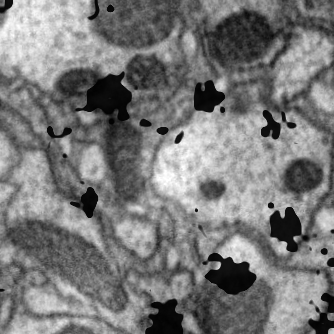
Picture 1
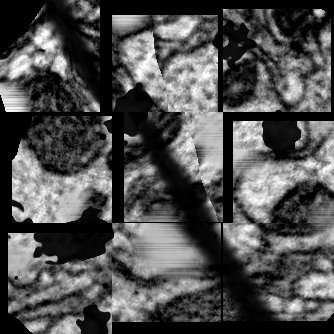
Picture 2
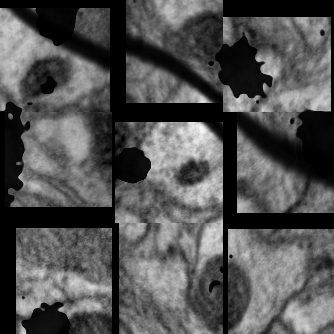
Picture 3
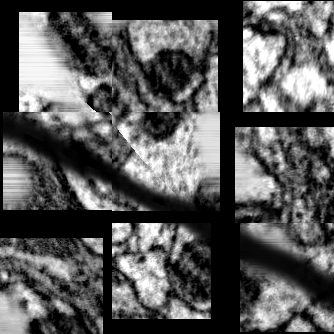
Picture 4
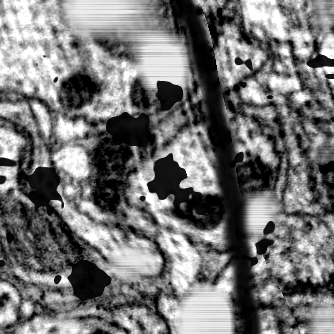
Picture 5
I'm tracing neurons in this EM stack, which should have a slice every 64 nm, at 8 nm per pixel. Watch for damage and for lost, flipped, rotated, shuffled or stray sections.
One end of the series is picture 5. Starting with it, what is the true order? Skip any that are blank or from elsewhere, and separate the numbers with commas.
5, 4, 3, 2, 1

